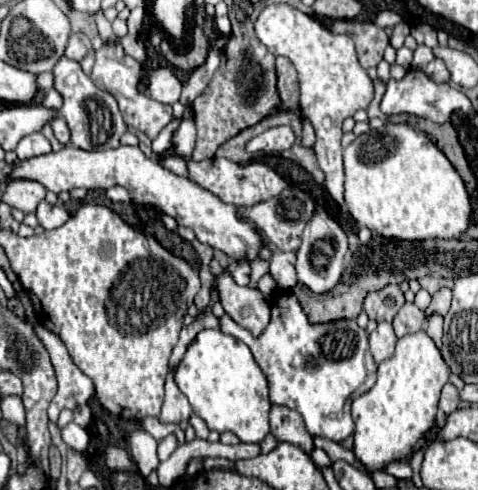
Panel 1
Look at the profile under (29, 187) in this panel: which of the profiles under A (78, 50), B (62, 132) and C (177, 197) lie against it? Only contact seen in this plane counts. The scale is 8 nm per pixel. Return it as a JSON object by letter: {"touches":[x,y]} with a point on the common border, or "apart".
{"A":"apart","B":"apart","C":{"touches":[31,180]}}

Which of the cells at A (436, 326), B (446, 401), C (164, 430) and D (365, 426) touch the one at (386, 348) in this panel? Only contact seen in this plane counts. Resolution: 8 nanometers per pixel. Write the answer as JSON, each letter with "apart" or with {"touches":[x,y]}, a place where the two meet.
{"A":"apart","B":"apart","C":"apart","D":{"touches":[392,354]}}

